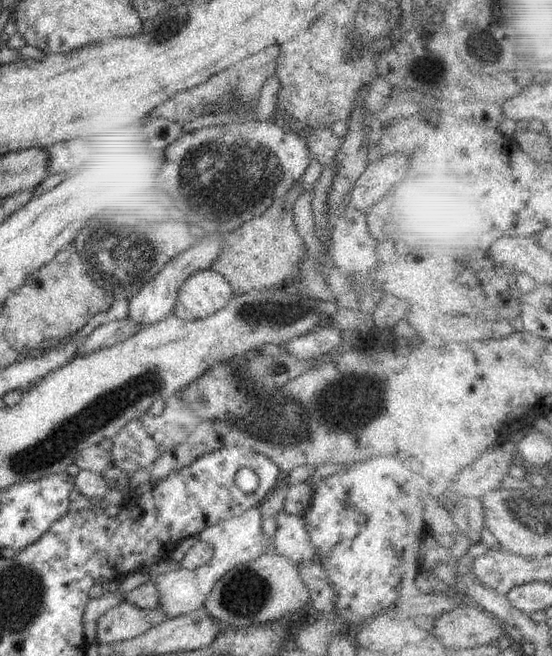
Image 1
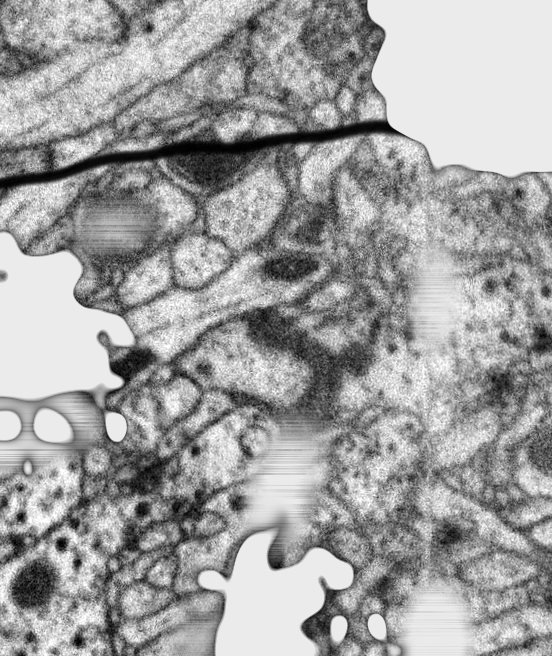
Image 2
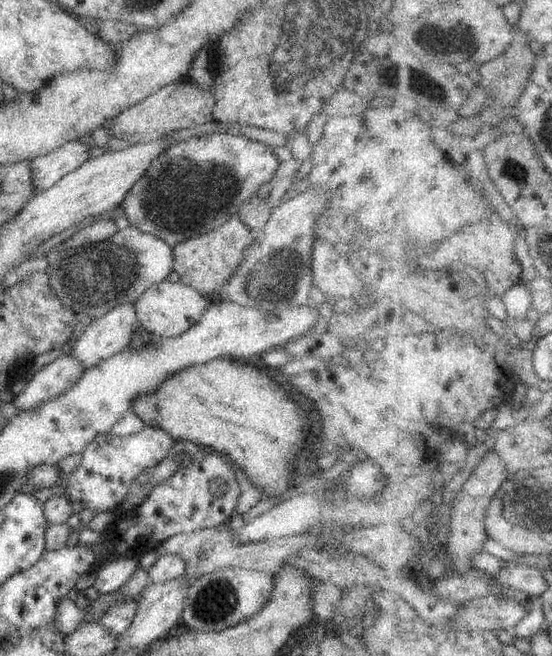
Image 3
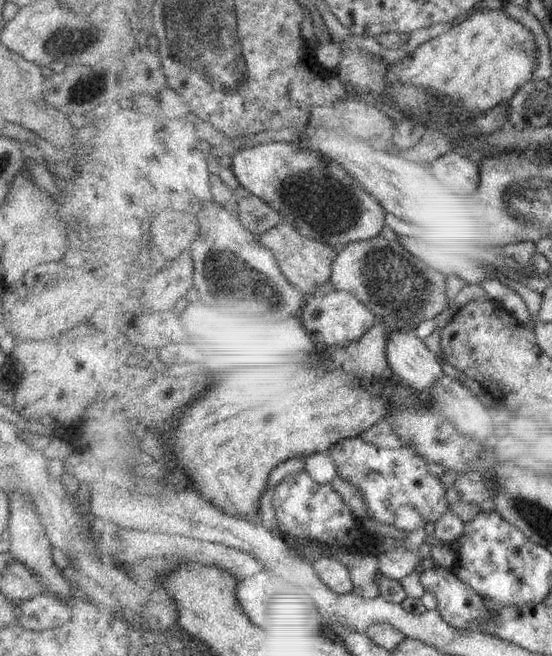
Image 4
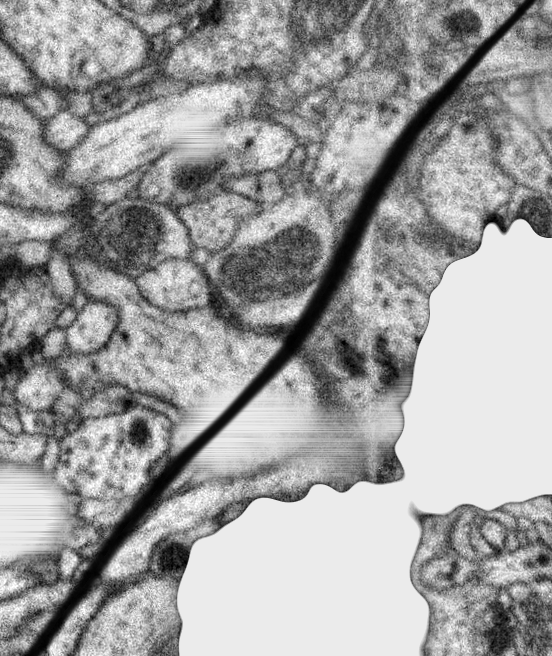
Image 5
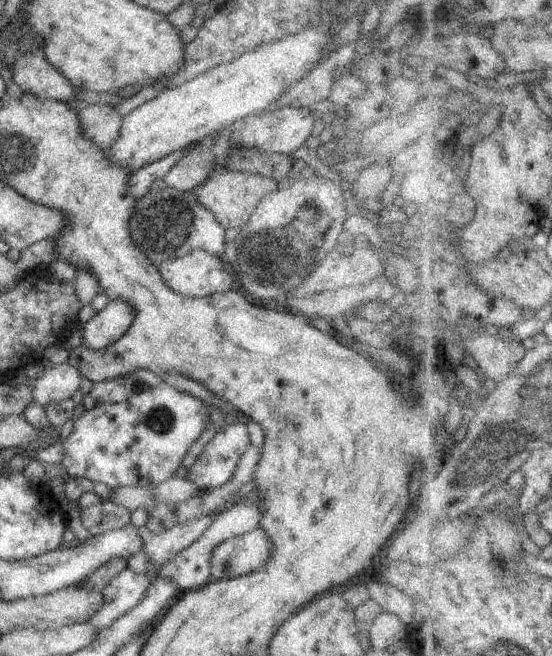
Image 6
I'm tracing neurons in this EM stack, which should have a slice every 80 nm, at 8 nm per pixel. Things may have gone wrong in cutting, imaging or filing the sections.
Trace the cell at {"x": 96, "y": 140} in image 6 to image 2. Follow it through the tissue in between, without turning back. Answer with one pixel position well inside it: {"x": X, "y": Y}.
{"x": 62, "y": 157}

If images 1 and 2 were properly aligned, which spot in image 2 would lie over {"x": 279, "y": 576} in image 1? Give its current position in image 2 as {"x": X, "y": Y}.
{"x": 299, "y": 538}

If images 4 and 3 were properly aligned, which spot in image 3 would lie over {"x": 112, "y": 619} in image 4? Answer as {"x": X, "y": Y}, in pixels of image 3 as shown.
{"x": 384, "y": 618}

